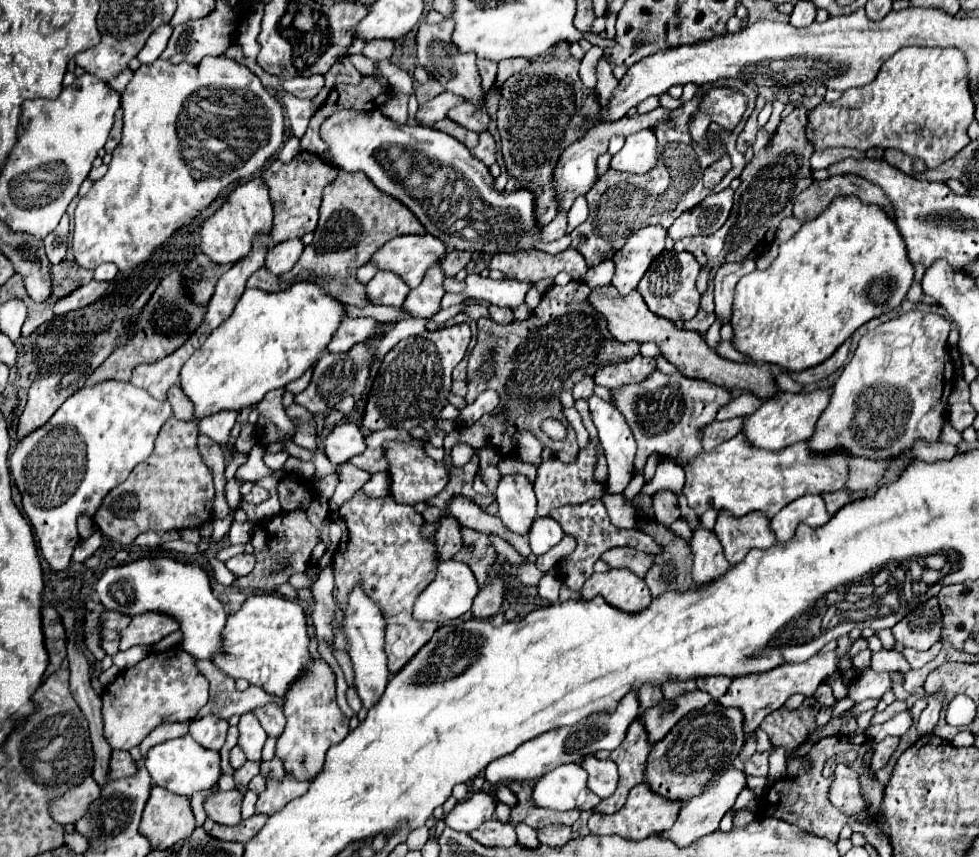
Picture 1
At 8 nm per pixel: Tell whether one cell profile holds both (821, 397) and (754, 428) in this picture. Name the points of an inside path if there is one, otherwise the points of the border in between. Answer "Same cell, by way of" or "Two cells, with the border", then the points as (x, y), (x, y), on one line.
Same cell, by way of (782, 426), (774, 435)

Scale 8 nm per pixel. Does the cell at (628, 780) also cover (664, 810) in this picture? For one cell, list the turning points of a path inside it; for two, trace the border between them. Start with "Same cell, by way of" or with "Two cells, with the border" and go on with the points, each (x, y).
Two cells, with the border (594, 812), (602, 812), (604, 814), (617, 813), (626, 803), (630, 791), (638, 783), (643, 783), (645, 780)

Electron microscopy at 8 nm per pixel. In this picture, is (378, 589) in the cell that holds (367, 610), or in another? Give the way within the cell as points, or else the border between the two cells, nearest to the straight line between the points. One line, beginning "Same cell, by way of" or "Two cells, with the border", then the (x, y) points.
Two cells, with the border (360, 583), (367, 596), (370, 596), (371, 600), (378, 603), (383, 616), (386, 618)

